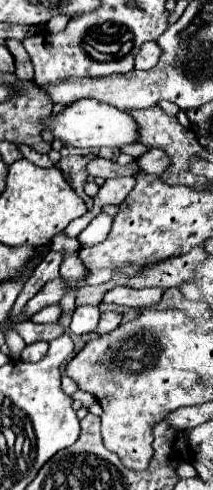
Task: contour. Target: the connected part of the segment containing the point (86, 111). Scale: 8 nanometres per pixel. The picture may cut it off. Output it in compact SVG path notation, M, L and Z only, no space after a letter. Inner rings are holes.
M86 99L86 101L76 101L74 105L66 107L60 115L48 117L44 121L44 127L52 129L52 135L62 139L62 143L70 143L74 147L114 147L120 149L122 145L128 143L138 143L138 123L134 121L132 115L122 113L120 109L114 109L106 103Z

